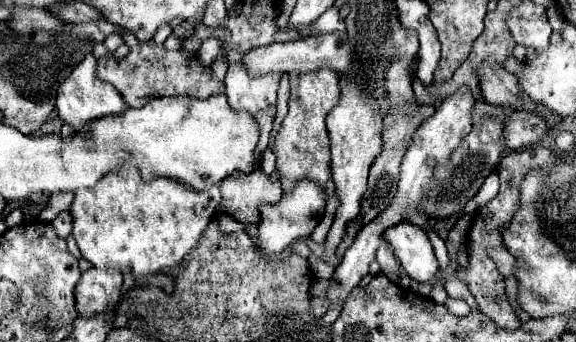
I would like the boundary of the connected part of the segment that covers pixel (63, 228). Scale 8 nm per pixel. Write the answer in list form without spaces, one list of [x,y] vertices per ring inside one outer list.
[[[60,212],[56,218],[54,218],[54,222],[52,222],[52,226],[56,228],[56,234],[58,236],[68,236],[70,232],[72,232],[72,216],[70,216],[70,212]]]

